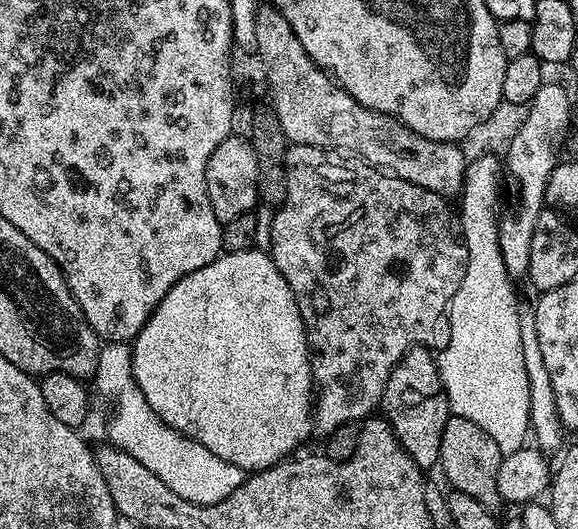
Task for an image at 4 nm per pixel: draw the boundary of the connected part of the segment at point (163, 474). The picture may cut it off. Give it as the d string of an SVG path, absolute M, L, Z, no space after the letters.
M109 341L101 344L94 374L95 381L97 391L112 404L112 418L108 421L107 440L116 448L134 455L134 459L138 459L138 463L142 463L142 467L146 467L146 471L154 471L154 475L158 475L158 479L162 479L162 483L166 483L166 487L170 487L170 491L174 491L174 495L182 495L182 499L190 499L190 503L209 505L226 499L230 495L230 491L237 489L244 481L245 470L218 459L218 455L214 455L214 451L206 451L206 447L202 447L202 443L182 435L176 429L171 429L152 410L150 403L146 403L146 395L142 395L132 374L132 347L129 342Z

